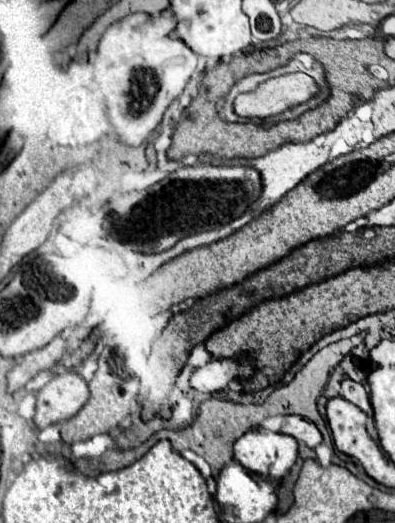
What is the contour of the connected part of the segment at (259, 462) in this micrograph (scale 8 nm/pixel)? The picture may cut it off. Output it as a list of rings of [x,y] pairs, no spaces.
[[[264,427],[244,433],[234,443],[234,459],[248,471],[278,483],[294,465],[298,443],[290,435],[272,433]]]

